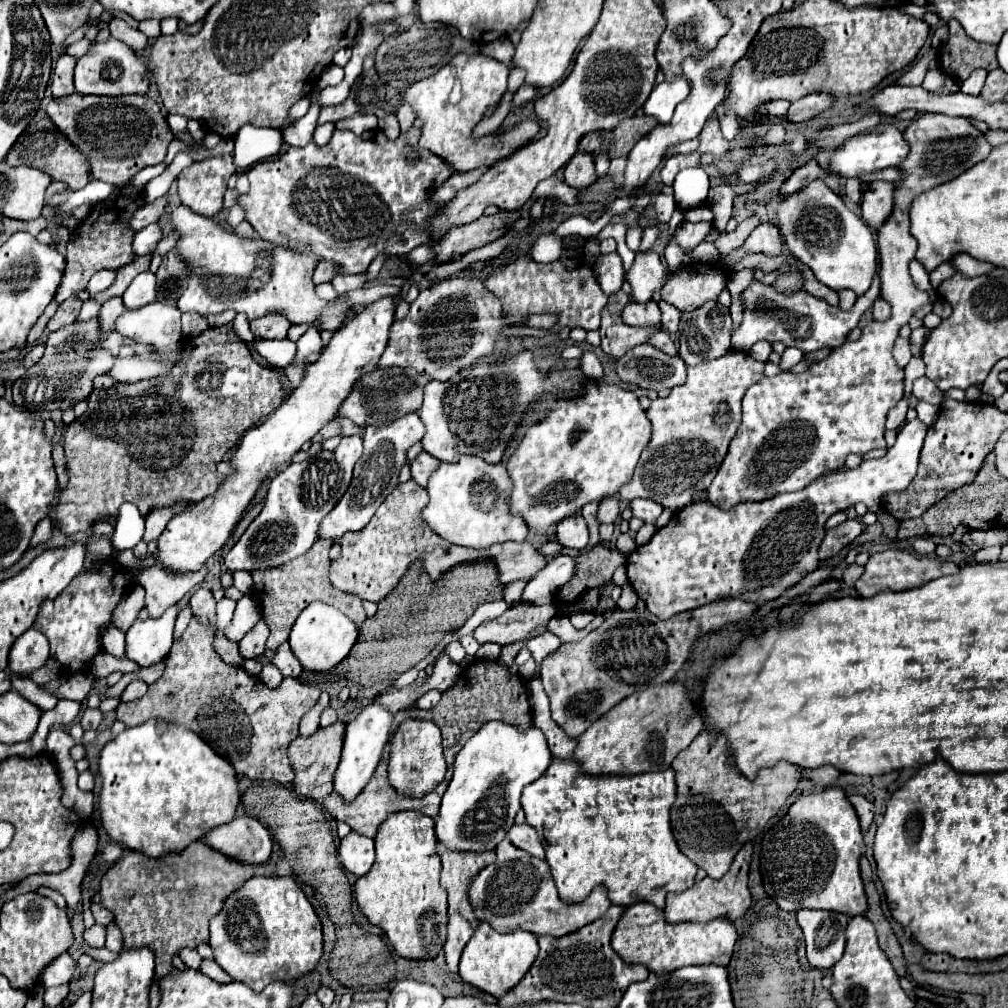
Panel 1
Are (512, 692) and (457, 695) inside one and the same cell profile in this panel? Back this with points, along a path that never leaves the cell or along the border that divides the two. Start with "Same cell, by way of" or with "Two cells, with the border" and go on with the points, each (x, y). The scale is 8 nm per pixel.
Same cell, by way of (505, 703), (470, 703)

